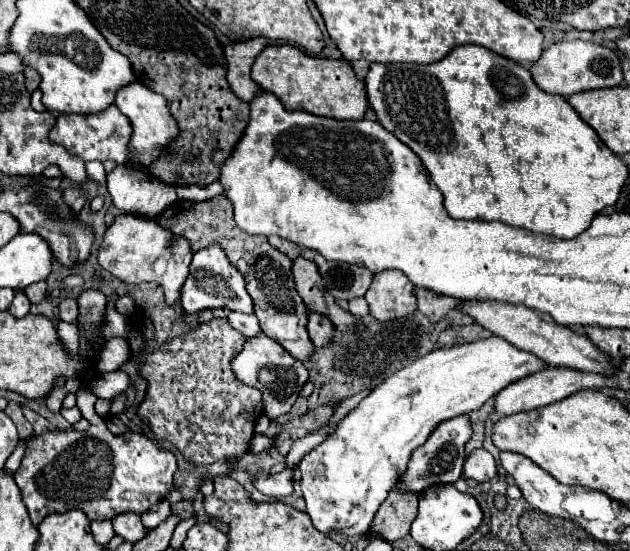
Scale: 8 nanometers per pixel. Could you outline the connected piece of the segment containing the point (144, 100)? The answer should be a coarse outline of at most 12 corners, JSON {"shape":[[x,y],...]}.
{"shape":[[140,83],[116,107],[132,123],[132,163],[170,153],[180,129],[162,95]]}

